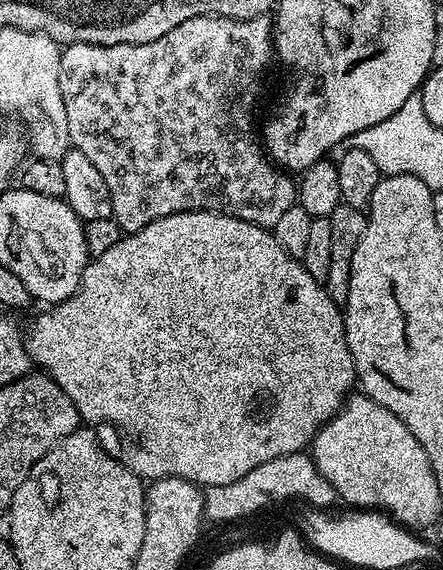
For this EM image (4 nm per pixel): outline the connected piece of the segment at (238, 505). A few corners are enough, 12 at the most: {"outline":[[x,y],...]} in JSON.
{"outline":[[295,451],[204,491],[204,518],[232,523],[283,499],[338,496]]}

